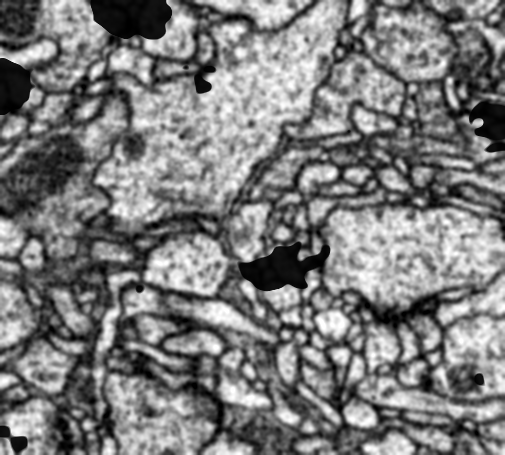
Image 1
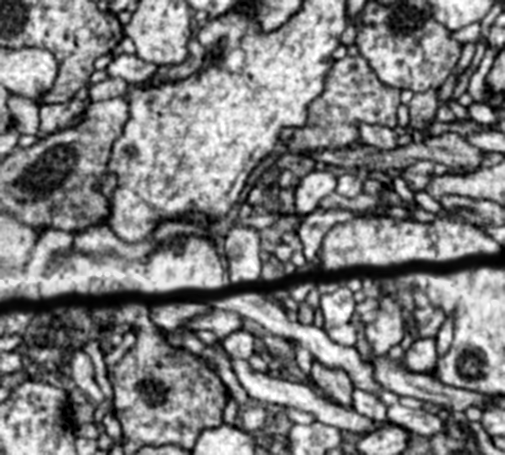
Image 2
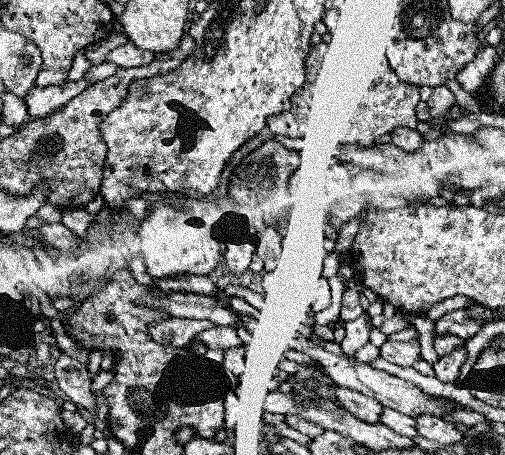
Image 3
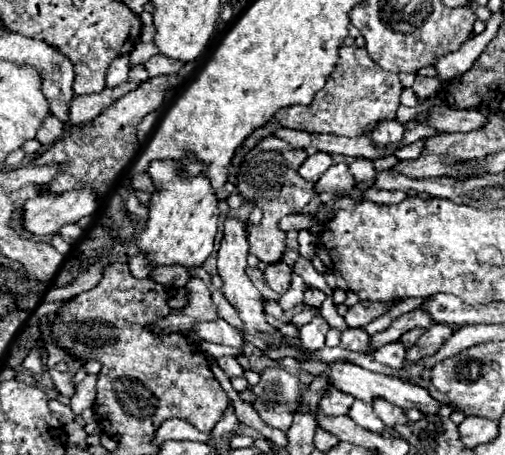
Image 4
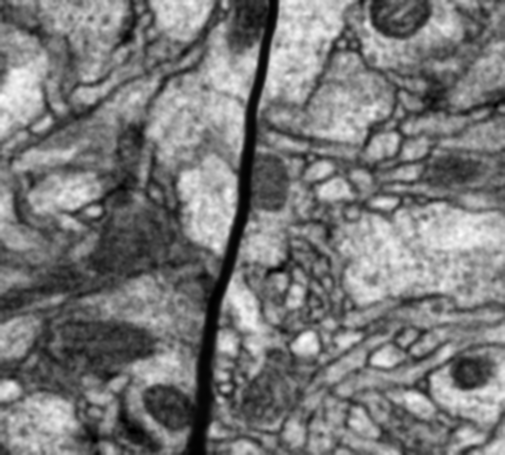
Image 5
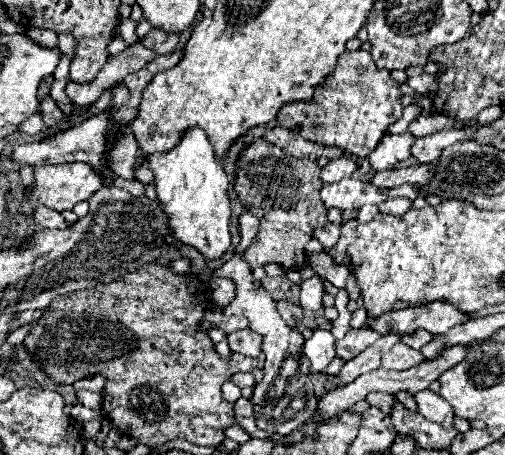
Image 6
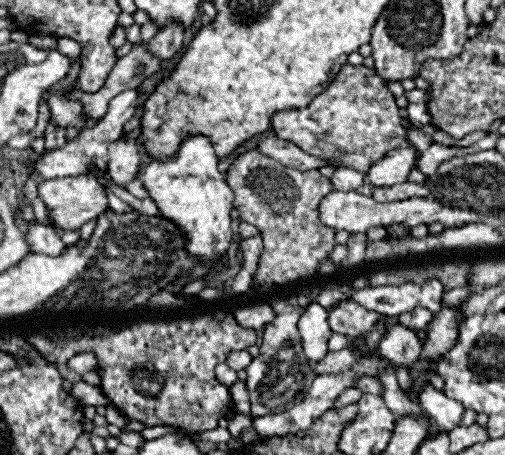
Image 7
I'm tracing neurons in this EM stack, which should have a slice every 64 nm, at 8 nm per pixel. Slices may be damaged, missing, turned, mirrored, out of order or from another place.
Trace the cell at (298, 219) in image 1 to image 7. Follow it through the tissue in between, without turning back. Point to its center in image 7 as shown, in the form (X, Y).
(344, 179)

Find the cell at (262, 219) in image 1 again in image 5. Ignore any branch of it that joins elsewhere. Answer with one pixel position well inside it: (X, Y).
(267, 399)

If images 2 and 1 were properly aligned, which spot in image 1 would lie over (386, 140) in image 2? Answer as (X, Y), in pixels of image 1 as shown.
(391, 131)

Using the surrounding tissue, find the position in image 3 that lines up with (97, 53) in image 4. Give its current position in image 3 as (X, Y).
(65, 42)

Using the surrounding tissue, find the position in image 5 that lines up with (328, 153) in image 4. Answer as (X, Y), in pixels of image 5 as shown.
(328, 159)

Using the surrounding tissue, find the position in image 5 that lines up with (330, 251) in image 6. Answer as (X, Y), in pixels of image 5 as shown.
(317, 250)

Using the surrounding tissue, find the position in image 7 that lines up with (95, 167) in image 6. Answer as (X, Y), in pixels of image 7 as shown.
(98, 185)

